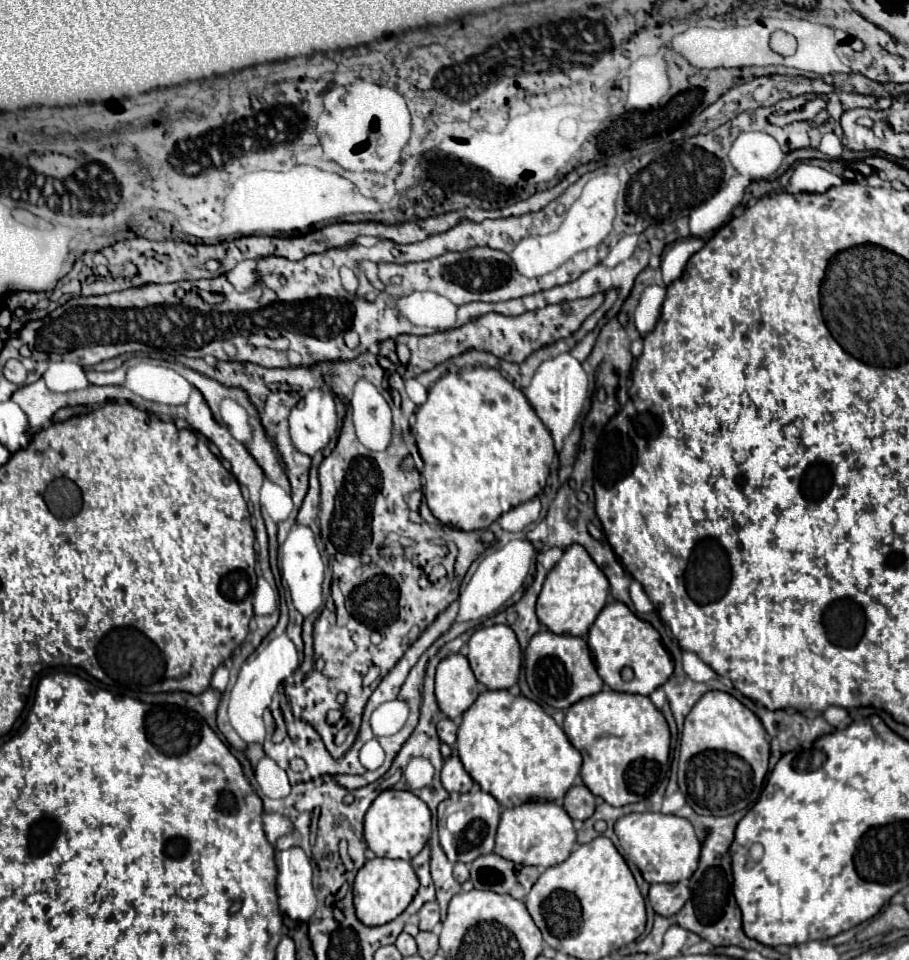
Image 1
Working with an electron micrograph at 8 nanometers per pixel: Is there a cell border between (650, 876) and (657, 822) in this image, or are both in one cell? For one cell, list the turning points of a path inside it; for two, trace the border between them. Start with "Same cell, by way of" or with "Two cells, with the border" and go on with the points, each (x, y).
Same cell, by way of (657, 878), (664, 873)

